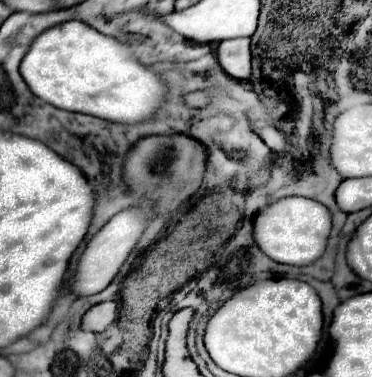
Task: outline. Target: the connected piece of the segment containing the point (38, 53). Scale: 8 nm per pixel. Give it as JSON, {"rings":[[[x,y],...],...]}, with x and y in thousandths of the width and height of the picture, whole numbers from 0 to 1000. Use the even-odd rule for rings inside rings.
{"rings":[[[215,53],[167,58],[102,90],[54,164],[54,196],[65,218],[81,228],[86,249],[102,249],[102,260],[134,271],[151,286],[188,292],[188,297],[226,297],[242,308],[263,308],[328,329],[360,329],[409,313],[446,255],[446,223],[387,170],[376,170],[355,149],[355,133],[339,117],[317,111],[312,101],[269,90],[263,80],[253,80],[247,69]]]}

